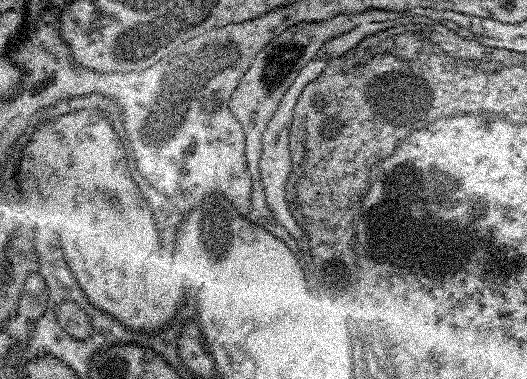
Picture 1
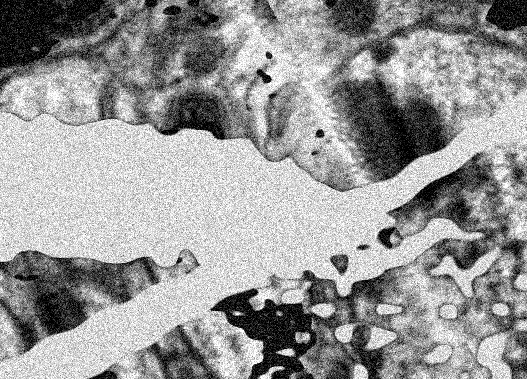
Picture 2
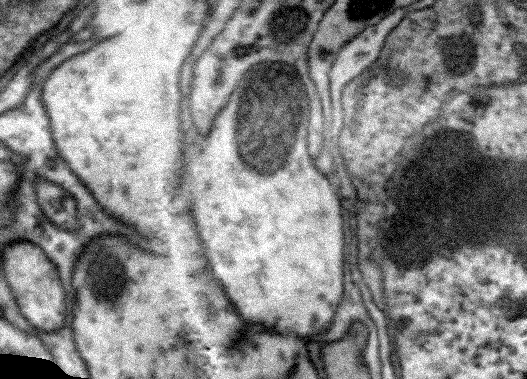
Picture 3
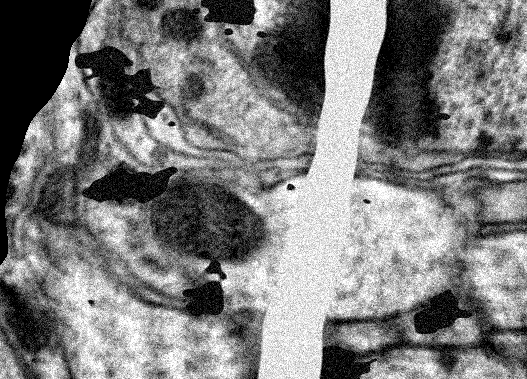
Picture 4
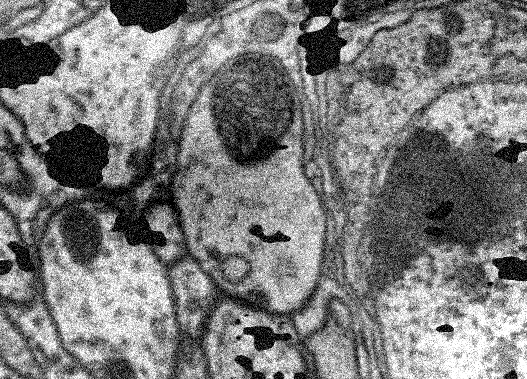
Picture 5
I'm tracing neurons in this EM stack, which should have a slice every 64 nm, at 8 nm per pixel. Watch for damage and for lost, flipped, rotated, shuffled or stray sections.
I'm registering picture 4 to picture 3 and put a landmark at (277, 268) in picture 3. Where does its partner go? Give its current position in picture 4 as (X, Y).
(409, 250)

